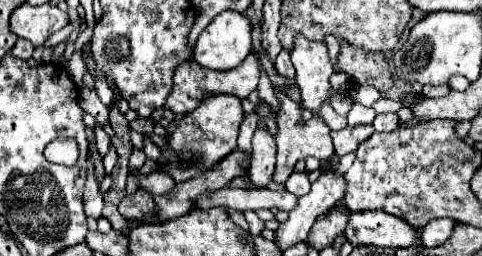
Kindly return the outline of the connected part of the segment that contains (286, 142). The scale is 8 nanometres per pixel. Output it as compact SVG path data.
M275 92L275 96L281 102L281 112L277 114L279 134L275 138L277 140L277 168L275 168L275 174L273 174L273 182L285 186L285 182L287 182L289 174L293 172L297 160L307 158L307 156L315 156L319 160L329 160L333 156L333 142L331 142L331 136L329 136L331 128L319 116L315 116L309 122L301 124L301 108L299 108L299 104L295 104L291 98L285 98L279 92Z

